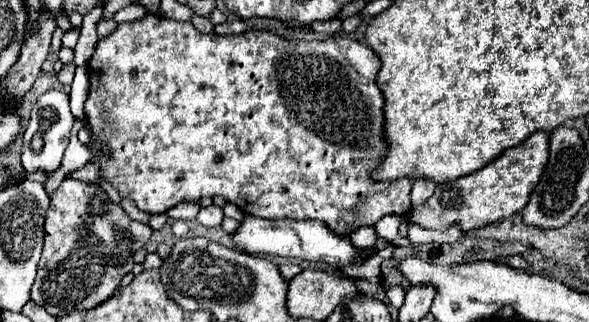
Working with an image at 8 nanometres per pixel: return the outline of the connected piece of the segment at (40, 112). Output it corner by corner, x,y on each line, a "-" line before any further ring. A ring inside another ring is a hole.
47,90
43,96
39,96
39,100
33,104
33,110
31,110
31,118
29,118
29,124
23,132
23,152
21,152
21,162
25,166
27,172
33,172
33,170
45,170
45,172
53,172
61,166
61,158
63,158
63,152
69,144
69,134
71,134
71,128
73,128
73,114
71,114
71,108
69,108
69,96
61,90
-
35,134
41,134
43,138
43,148
39,152
35,152
31,148
31,140

